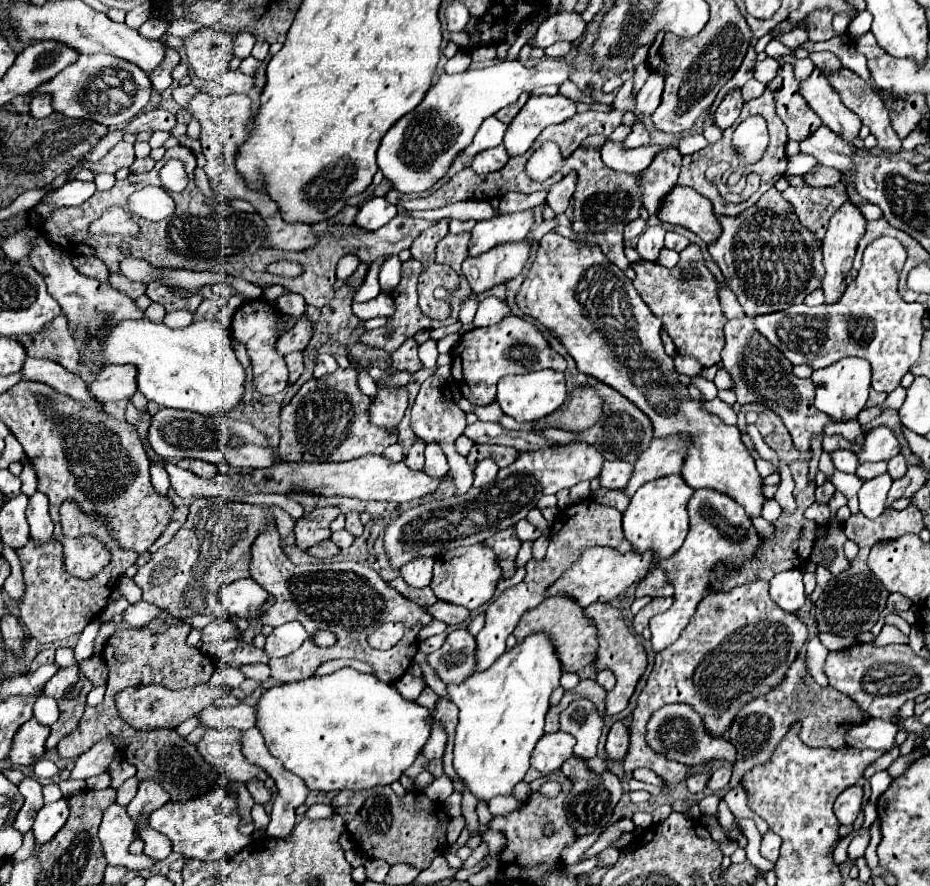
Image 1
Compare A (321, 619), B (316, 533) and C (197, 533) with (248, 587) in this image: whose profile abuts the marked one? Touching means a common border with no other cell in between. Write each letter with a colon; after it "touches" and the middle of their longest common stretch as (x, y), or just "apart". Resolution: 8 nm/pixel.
A: touches (260, 584)
B: apart
C: touches (227, 584)

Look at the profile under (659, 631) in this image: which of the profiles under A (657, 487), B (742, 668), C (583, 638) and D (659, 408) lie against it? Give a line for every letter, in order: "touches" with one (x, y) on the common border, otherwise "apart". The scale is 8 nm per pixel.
A: touches (687, 531)
B: touches (686, 624)
C: apart
D: touches (729, 496)

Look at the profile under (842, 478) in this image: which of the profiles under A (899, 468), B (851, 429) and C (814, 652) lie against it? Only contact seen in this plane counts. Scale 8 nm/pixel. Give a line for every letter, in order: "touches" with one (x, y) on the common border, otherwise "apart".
A: apart
B: apart
C: apart

